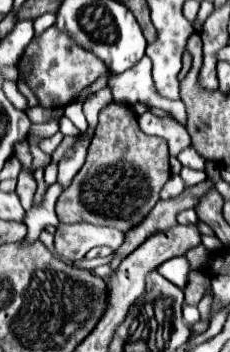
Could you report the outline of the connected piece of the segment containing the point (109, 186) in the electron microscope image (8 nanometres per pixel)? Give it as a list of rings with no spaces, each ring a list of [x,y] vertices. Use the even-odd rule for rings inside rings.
[[[111,102],[99,112],[99,124],[83,168],[57,200],[57,216],[65,224],[89,222],[129,232],[153,210],[169,176],[171,170],[165,140],[159,136],[143,136],[129,106]]]

